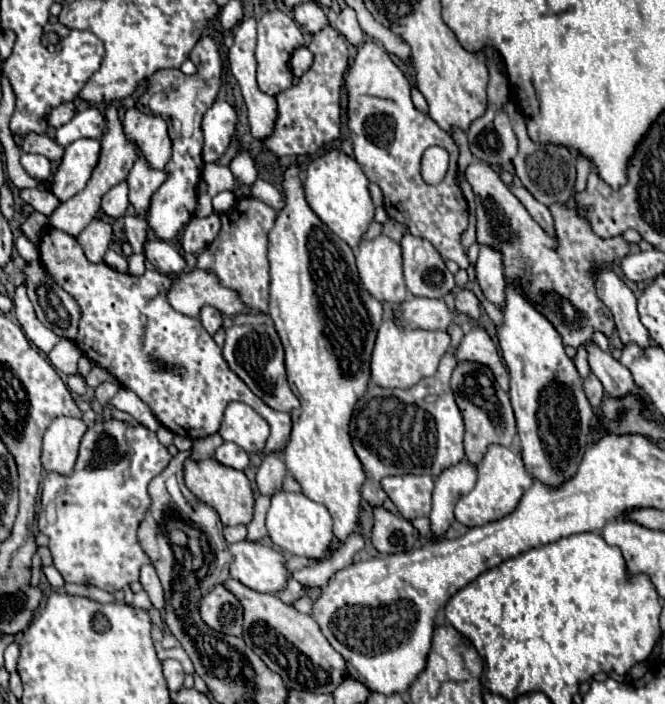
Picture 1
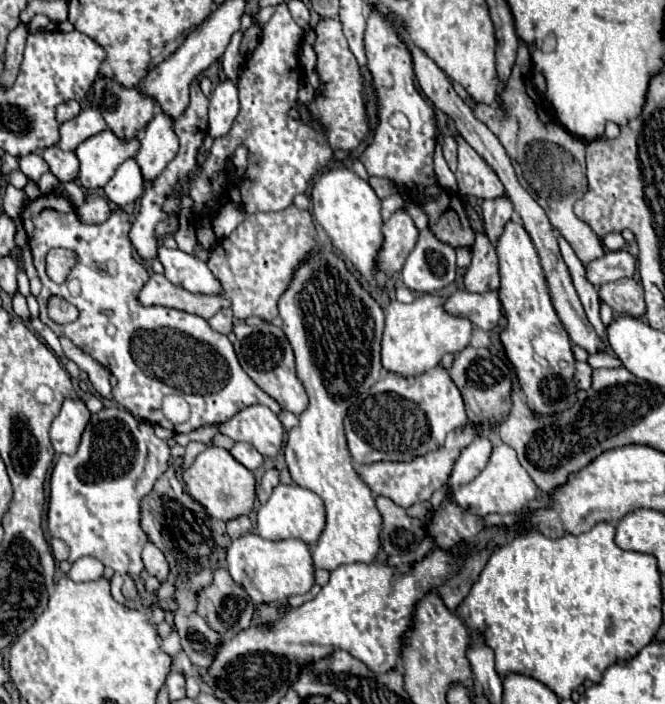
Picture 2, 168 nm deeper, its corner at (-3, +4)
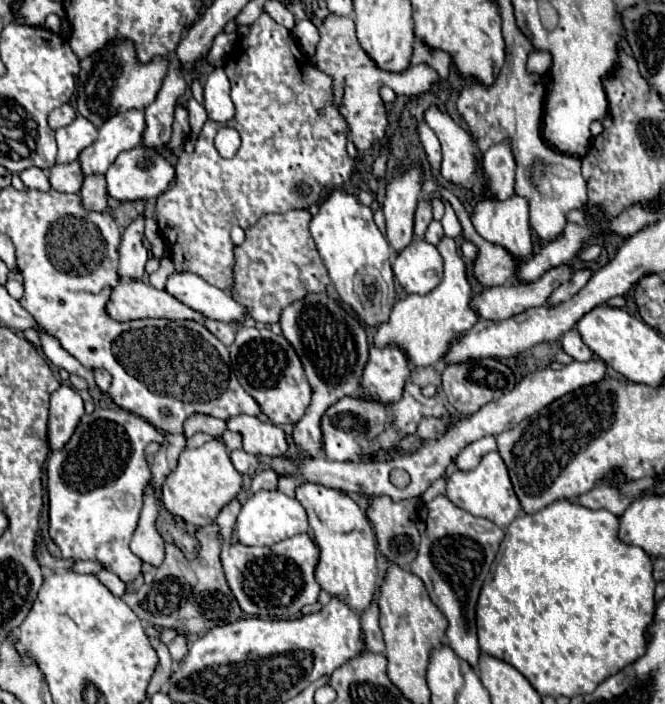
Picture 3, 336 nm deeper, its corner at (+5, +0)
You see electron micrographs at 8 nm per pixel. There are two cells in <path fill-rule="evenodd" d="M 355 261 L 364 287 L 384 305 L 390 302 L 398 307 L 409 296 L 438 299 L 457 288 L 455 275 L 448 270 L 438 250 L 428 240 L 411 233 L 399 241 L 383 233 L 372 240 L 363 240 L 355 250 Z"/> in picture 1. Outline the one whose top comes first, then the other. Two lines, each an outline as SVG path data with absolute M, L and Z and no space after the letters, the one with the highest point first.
M383 233L372 240L363 240L355 250L355 261L364 287L376 300L384 305L390 302L398 307L408 299L410 293L403 280L403 258L399 241L391 240Z
M409 233L399 243L403 280L410 296L438 299L456 290L455 275L448 270L445 259L428 240Z

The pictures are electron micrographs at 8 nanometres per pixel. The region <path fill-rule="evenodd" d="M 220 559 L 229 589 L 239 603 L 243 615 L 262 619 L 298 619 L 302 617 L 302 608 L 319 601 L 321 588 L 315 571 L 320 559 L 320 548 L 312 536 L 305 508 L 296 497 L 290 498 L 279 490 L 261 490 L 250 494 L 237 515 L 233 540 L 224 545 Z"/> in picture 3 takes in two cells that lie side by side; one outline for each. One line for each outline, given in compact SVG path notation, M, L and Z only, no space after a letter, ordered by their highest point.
M261 490L250 494L237 515L233 530L233 540L245 546L260 547L278 544L297 534L310 533L308 516L296 497L290 498L279 490Z
M311 532L297 534L271 546L245 546L232 540L222 548L220 559L229 589L243 615L262 619L298 619L302 617L302 608L319 601L321 588L315 571L320 548Z

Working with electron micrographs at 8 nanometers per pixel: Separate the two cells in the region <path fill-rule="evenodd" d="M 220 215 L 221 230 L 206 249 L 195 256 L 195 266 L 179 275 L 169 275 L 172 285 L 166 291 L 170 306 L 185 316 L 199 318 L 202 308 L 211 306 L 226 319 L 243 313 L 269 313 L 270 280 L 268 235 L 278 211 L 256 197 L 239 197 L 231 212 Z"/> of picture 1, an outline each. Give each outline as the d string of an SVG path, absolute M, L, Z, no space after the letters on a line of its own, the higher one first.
M239 197L231 212L220 215L221 230L206 249L195 256L200 270L211 272L218 282L238 294L246 312L269 313L270 280L268 235L272 231L278 211L256 197Z
M197 266L182 271L179 275L169 275L172 285L166 291L170 306L185 316L199 318L202 308L211 306L222 312L226 319L246 312L238 294L218 282L218 278L200 270Z

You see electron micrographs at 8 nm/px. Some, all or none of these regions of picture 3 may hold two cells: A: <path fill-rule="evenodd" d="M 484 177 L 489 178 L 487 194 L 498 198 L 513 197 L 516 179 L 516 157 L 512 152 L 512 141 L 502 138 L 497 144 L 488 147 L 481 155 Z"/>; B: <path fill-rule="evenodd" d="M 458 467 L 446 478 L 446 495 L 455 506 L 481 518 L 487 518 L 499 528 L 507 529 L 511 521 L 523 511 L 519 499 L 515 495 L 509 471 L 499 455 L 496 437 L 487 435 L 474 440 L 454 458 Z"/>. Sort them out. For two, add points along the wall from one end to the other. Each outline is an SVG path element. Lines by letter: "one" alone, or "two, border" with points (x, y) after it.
A: one
B: two, border (497, 451), (489, 451), (472, 468), (466, 470), (458, 469)

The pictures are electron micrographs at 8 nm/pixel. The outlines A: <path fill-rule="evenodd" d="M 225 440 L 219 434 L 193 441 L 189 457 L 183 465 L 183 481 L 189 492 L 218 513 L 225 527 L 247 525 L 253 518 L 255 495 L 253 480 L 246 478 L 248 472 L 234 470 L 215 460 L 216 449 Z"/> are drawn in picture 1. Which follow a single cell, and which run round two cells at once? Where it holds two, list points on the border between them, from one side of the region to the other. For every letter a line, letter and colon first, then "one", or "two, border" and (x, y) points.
A: two, border (189, 456), (191, 459), (196, 460), (210, 456), (214, 457)

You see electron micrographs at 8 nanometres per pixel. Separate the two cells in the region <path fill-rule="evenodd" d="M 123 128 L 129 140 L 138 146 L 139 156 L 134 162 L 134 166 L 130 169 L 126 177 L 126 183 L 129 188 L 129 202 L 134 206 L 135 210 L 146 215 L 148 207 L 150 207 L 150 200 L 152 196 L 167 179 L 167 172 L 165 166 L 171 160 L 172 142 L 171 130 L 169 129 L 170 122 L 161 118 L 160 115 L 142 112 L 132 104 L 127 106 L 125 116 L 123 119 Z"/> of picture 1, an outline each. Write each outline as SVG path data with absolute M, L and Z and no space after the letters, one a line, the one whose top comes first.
M133 103L127 106L123 120L126 136L138 146L139 154L146 157L152 168L165 169L173 152L170 122L160 115L138 110Z
M139 154L125 181L128 183L130 205L134 206L138 213L146 215L154 192L164 184L166 179L165 169L152 168L146 161L146 157Z

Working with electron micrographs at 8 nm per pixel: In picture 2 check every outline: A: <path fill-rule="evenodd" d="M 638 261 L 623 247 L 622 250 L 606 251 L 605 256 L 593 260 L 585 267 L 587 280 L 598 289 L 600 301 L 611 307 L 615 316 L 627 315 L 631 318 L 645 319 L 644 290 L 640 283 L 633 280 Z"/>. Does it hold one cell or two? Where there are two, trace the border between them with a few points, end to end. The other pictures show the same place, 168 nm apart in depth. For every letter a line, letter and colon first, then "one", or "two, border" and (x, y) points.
A: two, border (632, 279), (621, 278), (607, 281), (598, 288)

